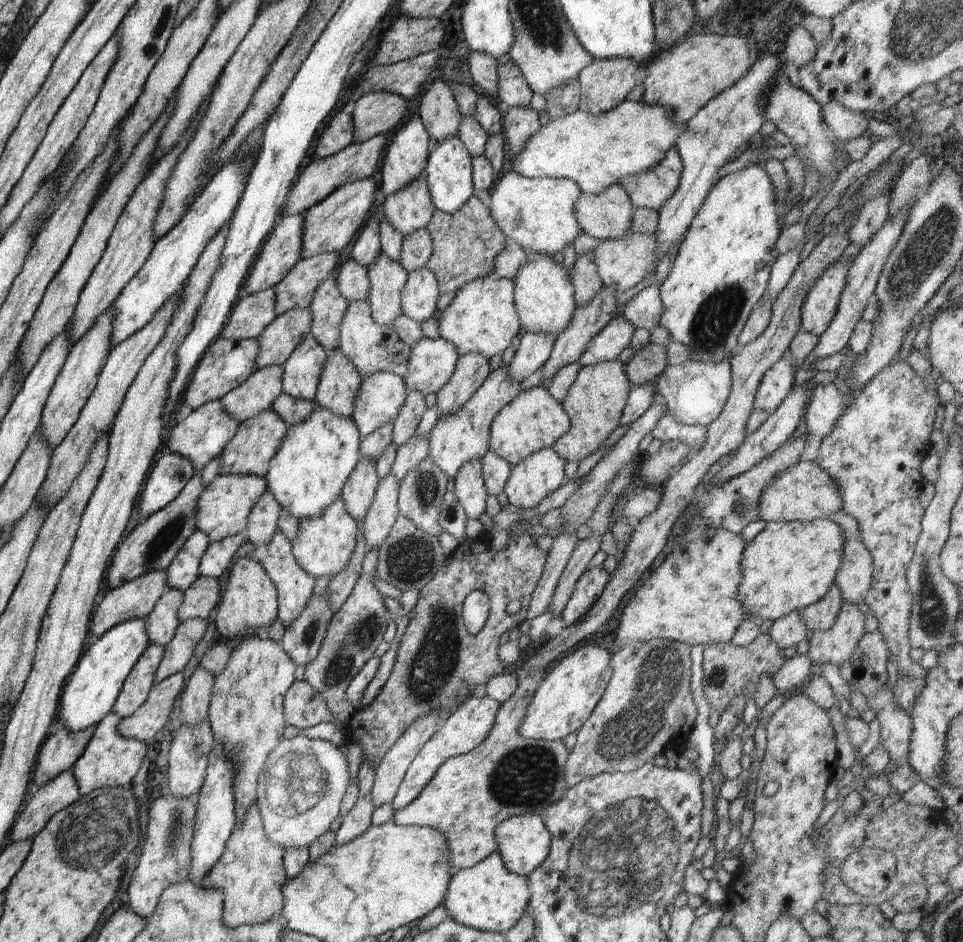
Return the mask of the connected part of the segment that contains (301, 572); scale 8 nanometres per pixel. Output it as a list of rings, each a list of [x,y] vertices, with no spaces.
[[[279,530],[274,533],[274,536],[265,547],[258,548],[255,559],[258,560],[260,566],[266,571],[266,574],[276,587],[277,618],[280,618],[283,624],[288,627],[304,610],[310,595],[313,593],[316,579],[298,564],[292,554],[291,542]]]

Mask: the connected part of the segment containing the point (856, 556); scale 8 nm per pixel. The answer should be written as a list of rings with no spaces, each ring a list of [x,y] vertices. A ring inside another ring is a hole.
[[[842,510],[829,514],[828,520],[834,521],[843,534],[842,560],[836,571],[835,583],[841,590],[844,600],[854,603],[863,600],[870,591],[873,575],[873,560],[870,551],[862,542],[857,520]]]

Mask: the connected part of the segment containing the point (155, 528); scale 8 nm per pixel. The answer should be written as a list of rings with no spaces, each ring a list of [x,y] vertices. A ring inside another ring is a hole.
[[[219,456],[211,460],[200,472],[195,472],[188,484],[182,489],[182,492],[170,504],[167,504],[163,510],[149,516],[143,524],[139,524],[122,540],[122,544],[118,546],[106,574],[108,588],[121,587],[124,583],[130,582],[139,576],[152,571],[164,571],[170,566],[182,545],[196,530],[195,512],[197,511],[199,496],[218,474],[220,474]]]

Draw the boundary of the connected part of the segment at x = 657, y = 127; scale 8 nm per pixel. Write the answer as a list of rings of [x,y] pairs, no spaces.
[[[624,99],[616,108],[591,115],[576,111],[542,125],[523,151],[516,155],[511,170],[537,179],[554,177],[574,181],[582,193],[600,194],[619,178],[650,170],[674,147],[685,123],[676,123],[673,112],[663,106]]]

